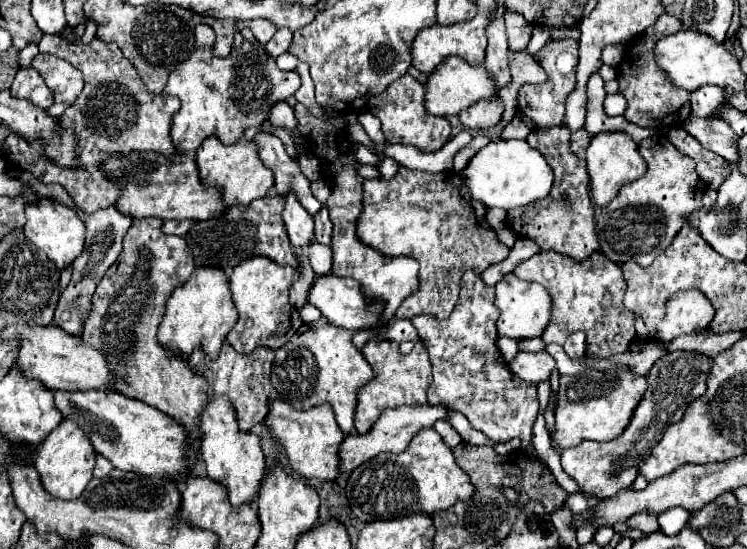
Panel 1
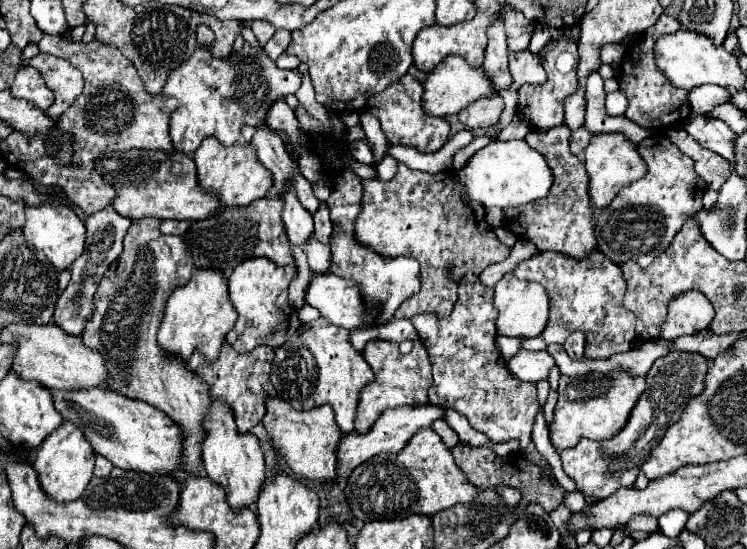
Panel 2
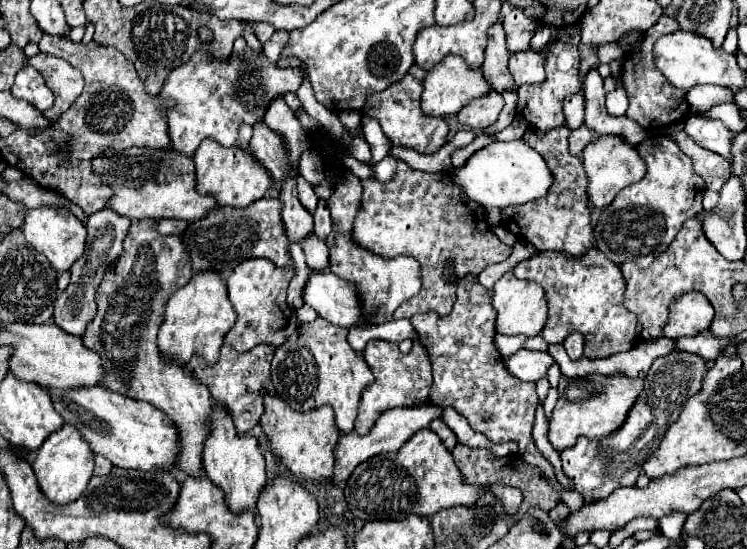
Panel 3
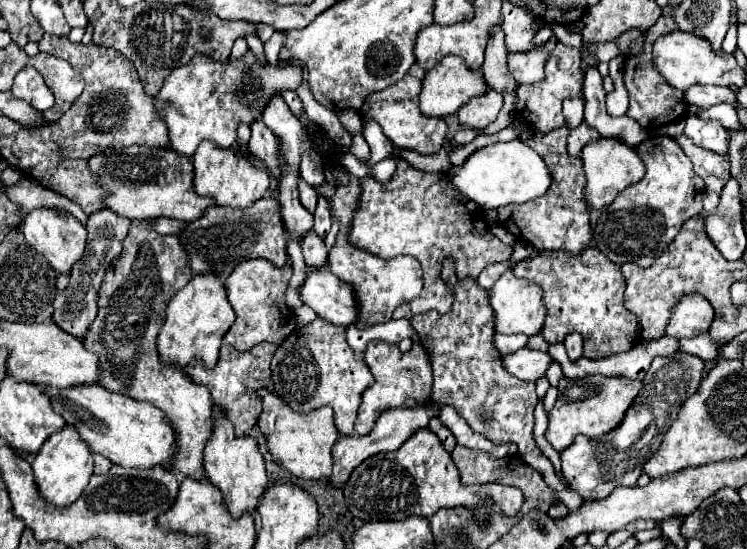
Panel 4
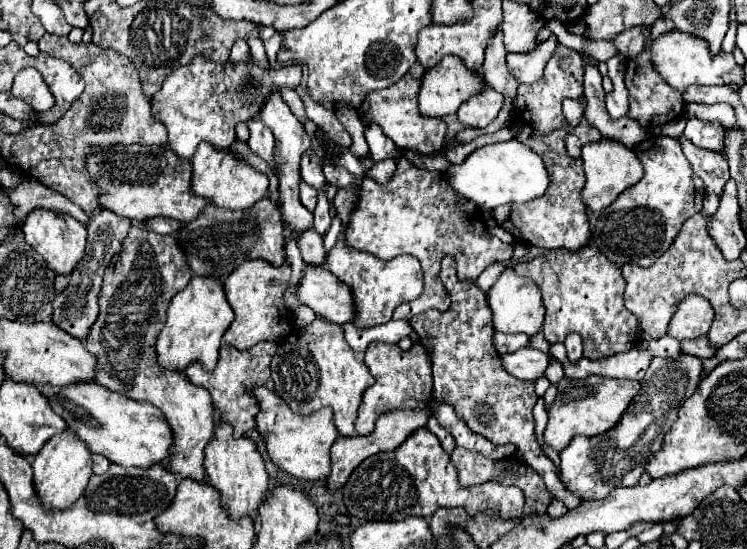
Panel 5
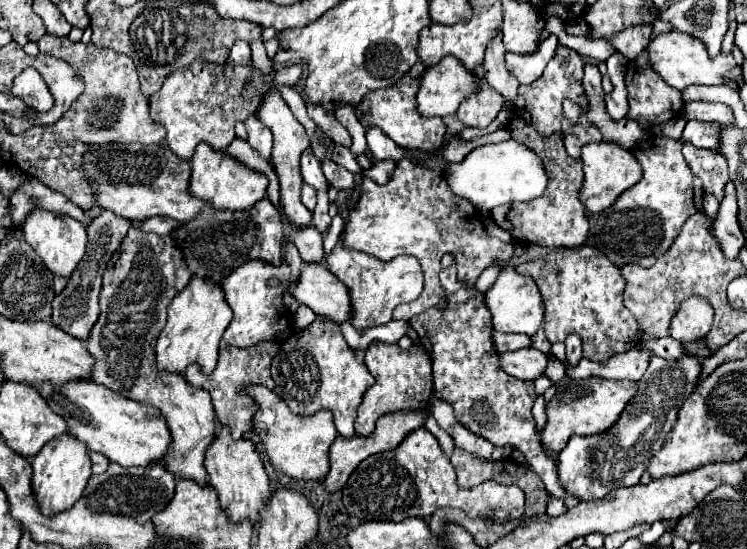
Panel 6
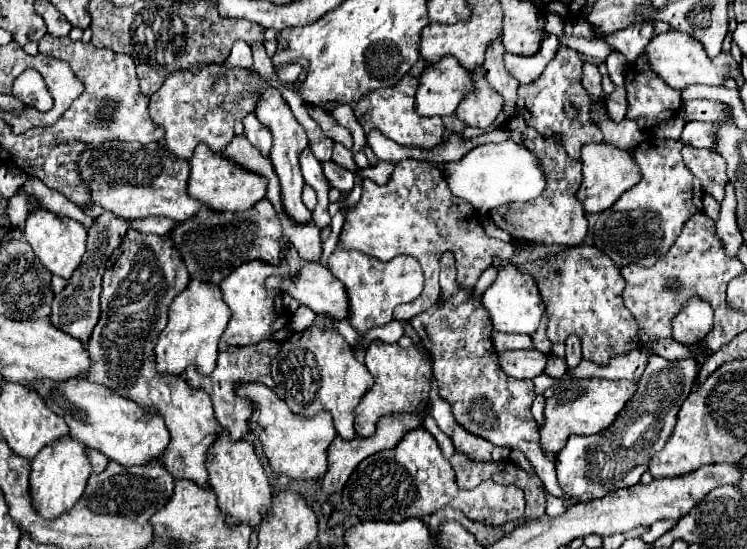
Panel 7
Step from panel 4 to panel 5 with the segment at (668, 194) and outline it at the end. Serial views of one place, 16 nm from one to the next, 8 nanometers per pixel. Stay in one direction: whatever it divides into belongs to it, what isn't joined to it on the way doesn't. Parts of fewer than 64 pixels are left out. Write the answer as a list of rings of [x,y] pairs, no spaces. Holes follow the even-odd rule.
[[[652,136],[644,140],[636,152],[644,162],[646,174],[638,184],[620,192],[612,206],[600,212],[592,230],[592,240],[594,246],[618,266],[634,262],[642,268],[648,268],[668,250],[682,224],[690,216],[702,212],[704,184],[692,172],[688,158],[682,154],[682,148],[674,138]]]

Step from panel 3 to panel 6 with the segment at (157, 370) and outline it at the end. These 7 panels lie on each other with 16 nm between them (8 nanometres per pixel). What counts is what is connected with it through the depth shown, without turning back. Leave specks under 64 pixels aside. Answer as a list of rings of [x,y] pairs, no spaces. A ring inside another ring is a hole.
[[[132,226],[122,242],[122,250],[112,256],[104,272],[100,316],[90,330],[86,348],[96,356],[92,382],[106,384],[110,390],[118,388],[118,394],[152,404],[164,414],[172,432],[166,468],[178,478],[192,478],[198,484],[206,484],[208,474],[204,468],[204,456],[216,430],[210,394],[204,388],[192,386],[184,374],[158,370],[154,352],[168,304],[190,278],[192,274],[188,272],[184,254],[172,236],[158,236]]]

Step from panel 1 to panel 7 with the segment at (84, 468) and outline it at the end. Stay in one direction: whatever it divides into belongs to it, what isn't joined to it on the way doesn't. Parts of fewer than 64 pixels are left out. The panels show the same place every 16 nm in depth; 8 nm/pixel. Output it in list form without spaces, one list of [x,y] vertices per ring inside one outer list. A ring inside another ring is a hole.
[[[66,436],[64,440],[56,440],[56,444],[48,444],[48,448],[44,448],[44,452],[40,452],[36,460],[32,460],[30,492],[34,498],[34,506],[48,520],[68,512],[80,500],[90,474],[92,468],[84,444],[80,444],[72,436]]]

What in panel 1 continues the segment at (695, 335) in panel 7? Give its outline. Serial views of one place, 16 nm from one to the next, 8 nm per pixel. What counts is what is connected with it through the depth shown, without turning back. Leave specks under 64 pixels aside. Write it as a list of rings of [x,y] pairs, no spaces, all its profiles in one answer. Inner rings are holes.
[[[684,290],[668,298],[664,320],[656,328],[656,340],[670,342],[676,336],[706,330],[714,318],[710,300],[700,290]]]

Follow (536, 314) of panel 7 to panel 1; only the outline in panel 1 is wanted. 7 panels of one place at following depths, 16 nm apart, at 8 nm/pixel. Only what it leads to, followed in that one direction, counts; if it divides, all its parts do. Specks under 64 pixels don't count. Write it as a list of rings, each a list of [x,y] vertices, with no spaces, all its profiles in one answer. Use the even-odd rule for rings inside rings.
[[[508,274],[504,276],[504,280],[496,284],[496,306],[500,308],[500,318],[498,318],[500,336],[526,340],[526,338],[542,336],[544,328],[548,326],[552,312],[552,296],[548,296],[548,290],[542,284],[524,282],[514,274]]]

